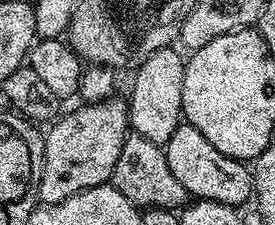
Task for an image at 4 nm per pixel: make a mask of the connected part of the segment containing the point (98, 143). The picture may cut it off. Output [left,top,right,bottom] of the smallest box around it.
[38,95,130,205]

